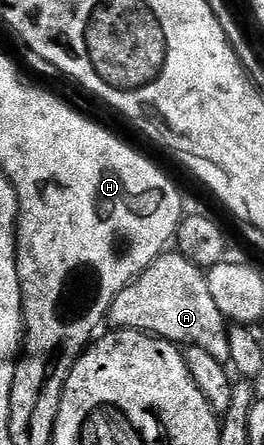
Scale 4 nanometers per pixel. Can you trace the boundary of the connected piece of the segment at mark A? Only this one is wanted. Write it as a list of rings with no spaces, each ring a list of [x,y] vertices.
[[[163,253],[113,296],[108,319],[118,329],[145,331],[167,343],[206,349],[212,357],[230,359],[227,320],[222,318],[208,289],[203,268],[181,253]]]

